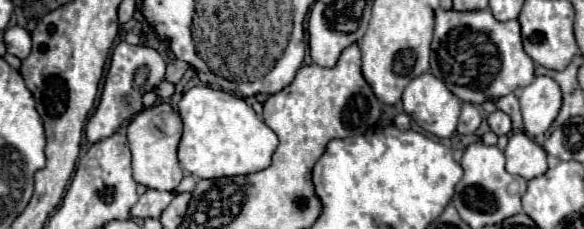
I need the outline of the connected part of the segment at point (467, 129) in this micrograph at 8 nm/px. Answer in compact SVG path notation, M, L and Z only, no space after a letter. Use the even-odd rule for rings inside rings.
M463 103L463 107L461 107L461 119L459 119L457 131L459 131L461 135L475 133L477 127L481 125L481 119L483 119L483 115L481 115L481 111L479 111L477 105L473 105L473 103Z

